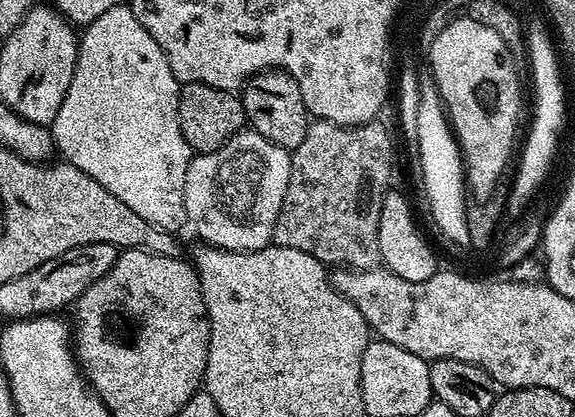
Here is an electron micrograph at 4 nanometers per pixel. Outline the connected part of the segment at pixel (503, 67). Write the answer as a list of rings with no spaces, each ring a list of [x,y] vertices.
[[[457,18],[437,34],[439,36],[435,35],[428,44],[431,68],[429,71],[437,84],[449,125],[458,141],[469,195],[475,201],[489,201],[495,195],[493,188],[498,184],[498,175],[506,168],[506,159],[512,154],[514,156],[516,152],[514,139],[518,136],[518,119],[522,116],[522,88],[518,85],[520,72],[500,34],[480,22]]]

